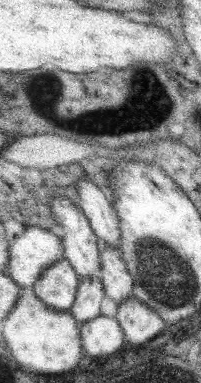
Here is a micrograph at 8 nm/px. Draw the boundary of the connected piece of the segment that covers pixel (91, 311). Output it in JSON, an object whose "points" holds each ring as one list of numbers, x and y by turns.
{"points":[[98,275,83,277,76,305,71,310,83,324,103,315,103,301,107,297,104,279]]}

